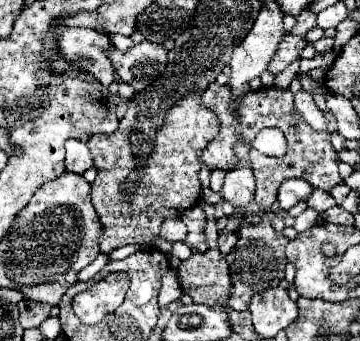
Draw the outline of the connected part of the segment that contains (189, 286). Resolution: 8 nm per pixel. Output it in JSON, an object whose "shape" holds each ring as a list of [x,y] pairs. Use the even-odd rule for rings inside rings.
{"shape":[[[199,202],[201,208],[205,210],[207,214],[207,226],[205,226],[205,235],[208,244],[208,250],[205,254],[193,254],[191,258],[183,260],[177,268],[177,276],[179,276],[179,284],[183,288],[185,294],[189,294],[193,298],[195,304],[207,304],[207,306],[213,306],[213,304],[223,304],[227,306],[227,298],[229,298],[229,292],[231,292],[231,280],[229,280],[229,270],[227,270],[227,260],[225,256],[219,252],[218,248],[218,236],[219,230],[215,226],[215,210],[213,206],[207,206],[203,202]]]}

